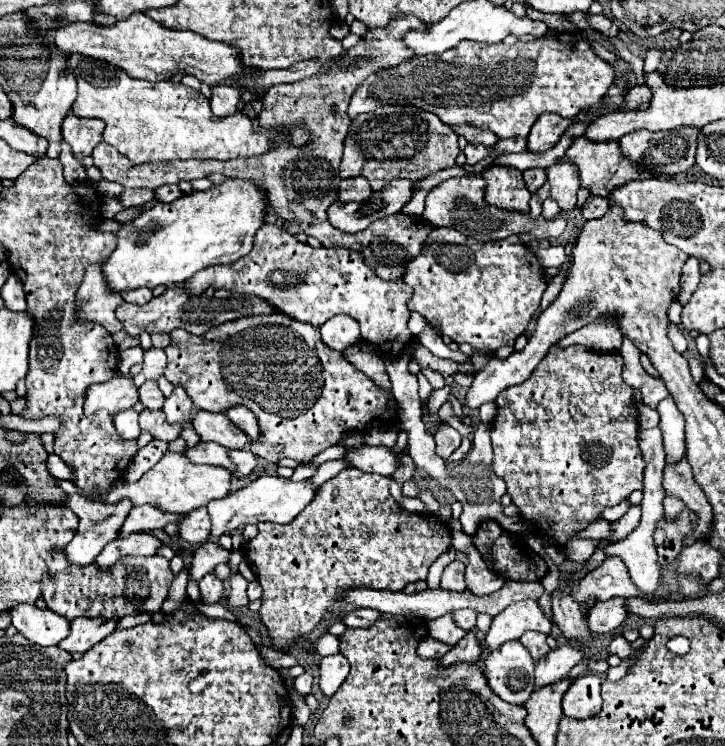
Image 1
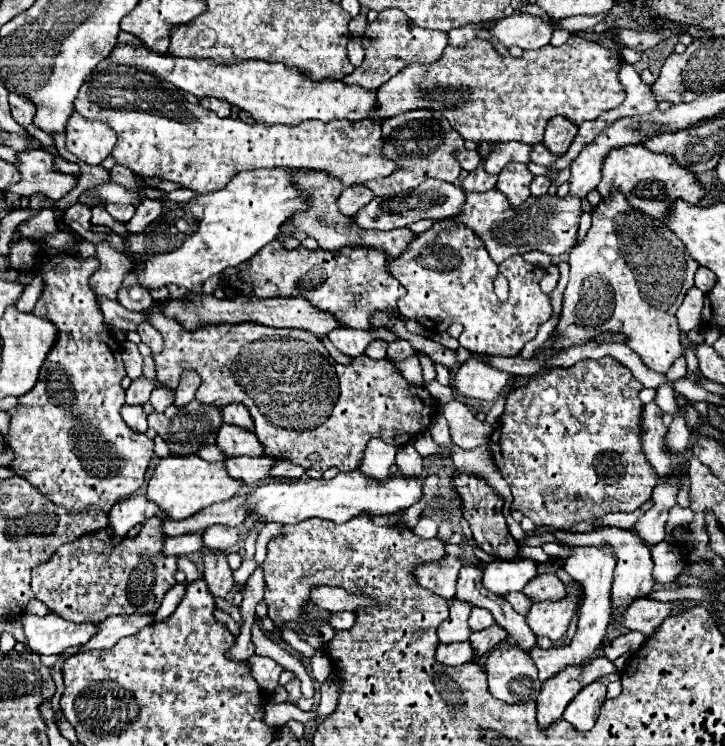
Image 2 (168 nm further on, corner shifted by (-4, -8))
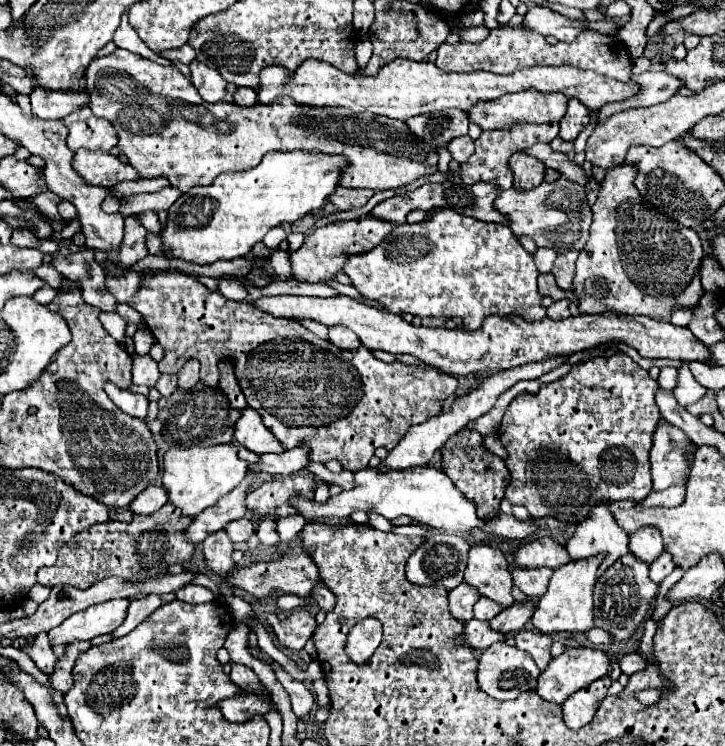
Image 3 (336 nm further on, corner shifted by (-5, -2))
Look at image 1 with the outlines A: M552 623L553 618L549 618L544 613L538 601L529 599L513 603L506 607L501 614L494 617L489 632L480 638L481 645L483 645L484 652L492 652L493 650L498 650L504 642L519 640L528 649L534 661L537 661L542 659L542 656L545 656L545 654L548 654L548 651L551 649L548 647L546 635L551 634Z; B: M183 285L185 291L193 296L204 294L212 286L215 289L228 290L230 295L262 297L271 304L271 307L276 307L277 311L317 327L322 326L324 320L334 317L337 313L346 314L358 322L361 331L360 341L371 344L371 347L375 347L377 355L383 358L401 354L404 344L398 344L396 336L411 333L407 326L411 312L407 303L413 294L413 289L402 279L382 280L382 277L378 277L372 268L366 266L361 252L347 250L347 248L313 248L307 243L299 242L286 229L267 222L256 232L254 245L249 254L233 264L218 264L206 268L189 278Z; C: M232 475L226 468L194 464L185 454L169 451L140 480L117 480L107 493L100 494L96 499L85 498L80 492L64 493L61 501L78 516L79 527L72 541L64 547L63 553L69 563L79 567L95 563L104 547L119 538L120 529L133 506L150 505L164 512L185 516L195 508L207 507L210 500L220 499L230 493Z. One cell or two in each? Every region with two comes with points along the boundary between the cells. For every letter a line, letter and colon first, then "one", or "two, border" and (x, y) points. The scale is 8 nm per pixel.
A: two, border (545, 635), (539, 631), (528, 630), (519, 639)
B: one
C: two, border (95, 499), (101, 502), (114, 503), (120, 499), (128, 498), (133, 505)

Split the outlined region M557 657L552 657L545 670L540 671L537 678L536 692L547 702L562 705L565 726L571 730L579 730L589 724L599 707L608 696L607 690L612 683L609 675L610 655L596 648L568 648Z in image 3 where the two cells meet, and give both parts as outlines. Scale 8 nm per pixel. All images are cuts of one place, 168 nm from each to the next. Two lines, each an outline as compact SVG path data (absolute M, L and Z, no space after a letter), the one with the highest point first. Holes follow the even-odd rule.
M568 648L557 657L552 657L549 665L545 670L540 671L539 678L537 678L536 692L547 702L554 702L557 705L562 705L566 698L571 694L578 692L581 688L608 676L611 671L610 655L601 649L596 648Z
M603 676L595 682L581 688L578 692L571 694L562 704L562 715L565 726L571 730L579 730L589 724L599 707L608 696L607 690L611 686L612 678Z

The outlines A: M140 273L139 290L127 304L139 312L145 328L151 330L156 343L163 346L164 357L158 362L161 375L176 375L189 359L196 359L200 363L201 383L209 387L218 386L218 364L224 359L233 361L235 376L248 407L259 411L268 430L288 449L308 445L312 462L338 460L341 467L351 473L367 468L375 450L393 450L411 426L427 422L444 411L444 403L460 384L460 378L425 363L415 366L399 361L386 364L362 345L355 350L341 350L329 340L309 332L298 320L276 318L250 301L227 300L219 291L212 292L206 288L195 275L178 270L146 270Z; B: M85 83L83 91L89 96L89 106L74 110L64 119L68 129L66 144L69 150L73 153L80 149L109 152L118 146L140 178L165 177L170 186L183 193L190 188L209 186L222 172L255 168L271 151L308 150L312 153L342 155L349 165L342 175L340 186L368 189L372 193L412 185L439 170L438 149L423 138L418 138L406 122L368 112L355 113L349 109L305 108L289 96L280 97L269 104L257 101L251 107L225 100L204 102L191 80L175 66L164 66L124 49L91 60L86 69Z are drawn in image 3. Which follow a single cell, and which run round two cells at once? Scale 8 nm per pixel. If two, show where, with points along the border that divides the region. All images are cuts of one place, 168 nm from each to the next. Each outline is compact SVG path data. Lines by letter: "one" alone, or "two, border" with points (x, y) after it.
A: one
B: two, border (90, 106), (90, 109), (96, 115), (104, 117), (114, 127), (117, 135), (117, 145)

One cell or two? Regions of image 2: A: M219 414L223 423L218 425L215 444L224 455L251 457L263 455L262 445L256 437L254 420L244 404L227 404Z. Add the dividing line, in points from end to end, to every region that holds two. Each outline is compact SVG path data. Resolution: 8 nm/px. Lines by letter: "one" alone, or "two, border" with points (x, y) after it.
A: two, border (223, 423), (238, 425), (254, 432)

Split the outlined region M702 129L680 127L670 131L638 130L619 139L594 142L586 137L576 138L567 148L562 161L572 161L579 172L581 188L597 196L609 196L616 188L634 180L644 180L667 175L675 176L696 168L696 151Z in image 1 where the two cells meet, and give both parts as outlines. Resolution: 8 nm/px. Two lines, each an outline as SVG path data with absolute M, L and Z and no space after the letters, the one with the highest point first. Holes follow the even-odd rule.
M680 127L670 131L638 130L630 132L619 139L624 156L652 172L657 177L675 176L696 168L696 151L702 129L697 127Z
M586 137L576 138L570 148L567 148L562 161L572 161L579 172L581 188L597 196L609 196L616 188L634 180L644 180L656 177L655 174L642 168L641 165L624 156L619 141L594 142Z

